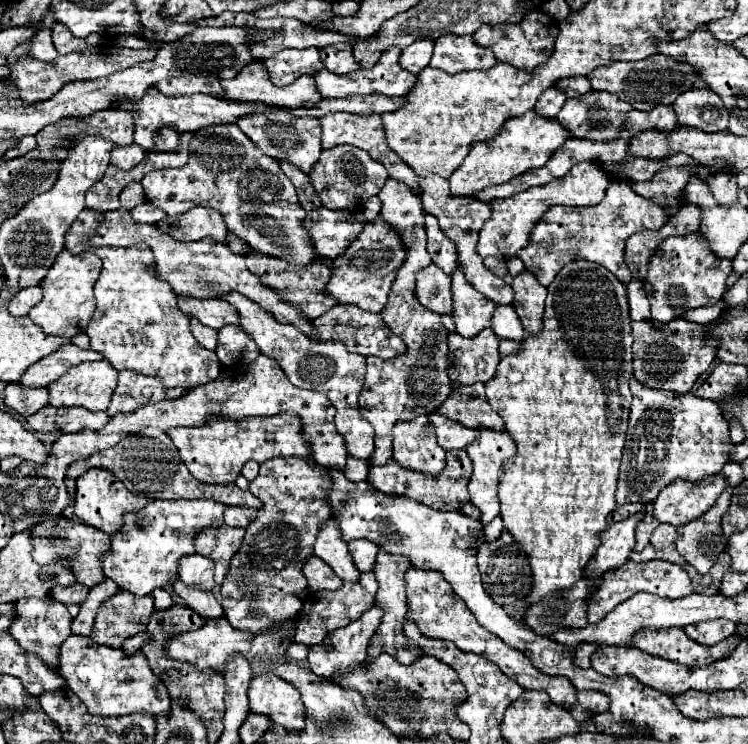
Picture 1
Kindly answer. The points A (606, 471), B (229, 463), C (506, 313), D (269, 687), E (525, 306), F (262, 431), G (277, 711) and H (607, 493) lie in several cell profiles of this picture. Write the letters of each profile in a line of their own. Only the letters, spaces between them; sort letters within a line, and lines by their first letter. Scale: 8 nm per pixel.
A H
B F
C
D G
E

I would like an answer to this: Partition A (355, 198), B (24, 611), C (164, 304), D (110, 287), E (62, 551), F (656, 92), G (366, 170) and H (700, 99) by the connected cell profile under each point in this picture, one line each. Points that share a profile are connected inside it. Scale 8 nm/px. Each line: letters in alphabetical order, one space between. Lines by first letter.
A G
B
C D
E
F
H

